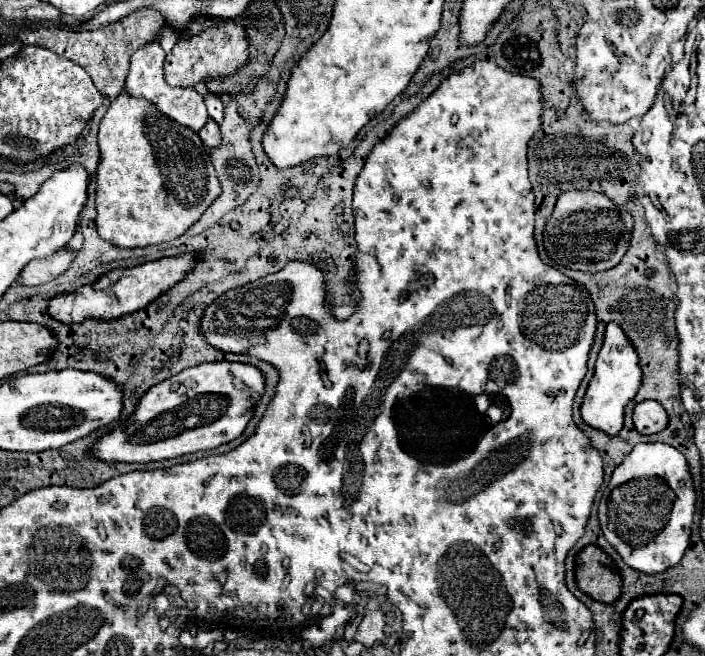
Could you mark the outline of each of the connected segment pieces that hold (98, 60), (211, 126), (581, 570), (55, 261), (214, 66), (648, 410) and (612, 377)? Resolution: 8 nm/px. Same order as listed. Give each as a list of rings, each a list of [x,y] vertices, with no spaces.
[[[141,8],[113,24],[101,26],[97,30],[75,32],[75,30],[65,30],[65,28],[39,28],[39,30],[21,32],[19,38],[23,44],[41,46],[41,48],[57,52],[59,56],[73,60],[75,64],[79,64],[81,68],[85,68],[89,72],[97,90],[103,96],[107,96],[109,100],[113,100],[115,96],[119,96],[123,92],[125,78],[129,72],[129,60],[131,60],[133,52],[139,50],[141,46],[145,46],[149,40],[155,40],[161,26],[163,26],[161,12],[157,12],[153,8]]]
[[[207,120],[207,124],[199,130],[199,136],[201,136],[201,140],[203,140],[203,144],[207,146],[207,148],[215,148],[215,146],[219,146],[221,144],[221,132],[219,132],[219,126],[217,126],[217,122],[215,120]]]
[[[595,544],[577,554],[577,586],[591,598],[611,604],[621,596],[621,576],[613,570],[613,560]]]
[[[63,248],[55,252],[51,258],[29,262],[19,276],[19,282],[21,286],[41,286],[45,282],[59,278],[71,266],[71,262],[73,262],[73,254],[65,252]]]
[[[211,18],[213,26],[203,28],[199,34],[181,38],[173,50],[165,58],[165,80],[171,86],[195,88],[199,82],[207,82],[211,78],[233,76],[237,68],[245,66],[249,60],[249,40],[245,40],[245,28],[231,18]]]
[[[645,400],[637,404],[633,410],[633,424],[641,434],[661,432],[669,424],[667,420],[669,420],[669,414],[655,400]]]
[[[609,322],[605,328],[605,342],[603,342],[603,348],[595,364],[595,376],[589,382],[589,388],[581,404],[583,420],[589,426],[615,436],[623,426],[625,406],[633,400],[633,396],[641,388],[641,380],[643,376],[641,376],[641,364],[639,364],[637,350],[633,348],[633,344],[629,344],[629,338],[621,332],[621,326]]]

